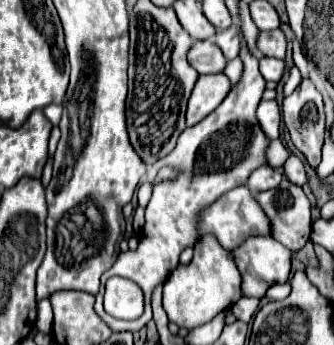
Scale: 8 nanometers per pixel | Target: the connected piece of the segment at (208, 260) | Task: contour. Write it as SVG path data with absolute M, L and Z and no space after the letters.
M204 235L194 245L194 257L188 265L178 265L164 283L164 309L168 319L178 327L194 329L212 321L220 311L230 309L242 299L242 277L234 253L224 249L214 235Z

